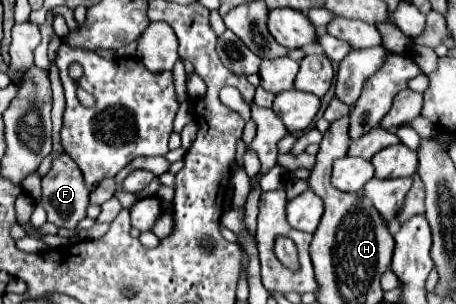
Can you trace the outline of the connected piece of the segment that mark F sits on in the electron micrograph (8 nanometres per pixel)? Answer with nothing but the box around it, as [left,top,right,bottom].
[40,153,88,229]

